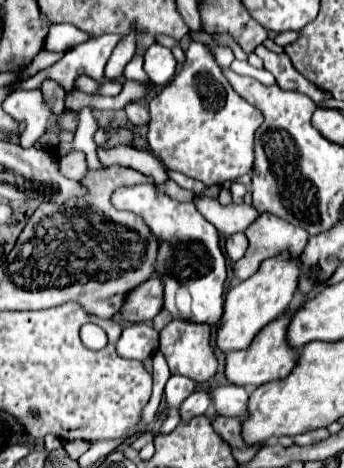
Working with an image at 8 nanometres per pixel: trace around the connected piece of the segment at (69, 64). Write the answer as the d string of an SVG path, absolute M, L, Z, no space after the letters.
M105 34L99 38L87 40L75 48L67 50L65 56L59 62L55 62L53 66L39 70L35 76L23 80L19 84L19 88L41 88L43 80L49 78L49 80L58 82L65 92L71 92L75 80L81 74L93 78L101 86L105 82L103 68L119 40L121 40L121 36L115 36L115 34Z

